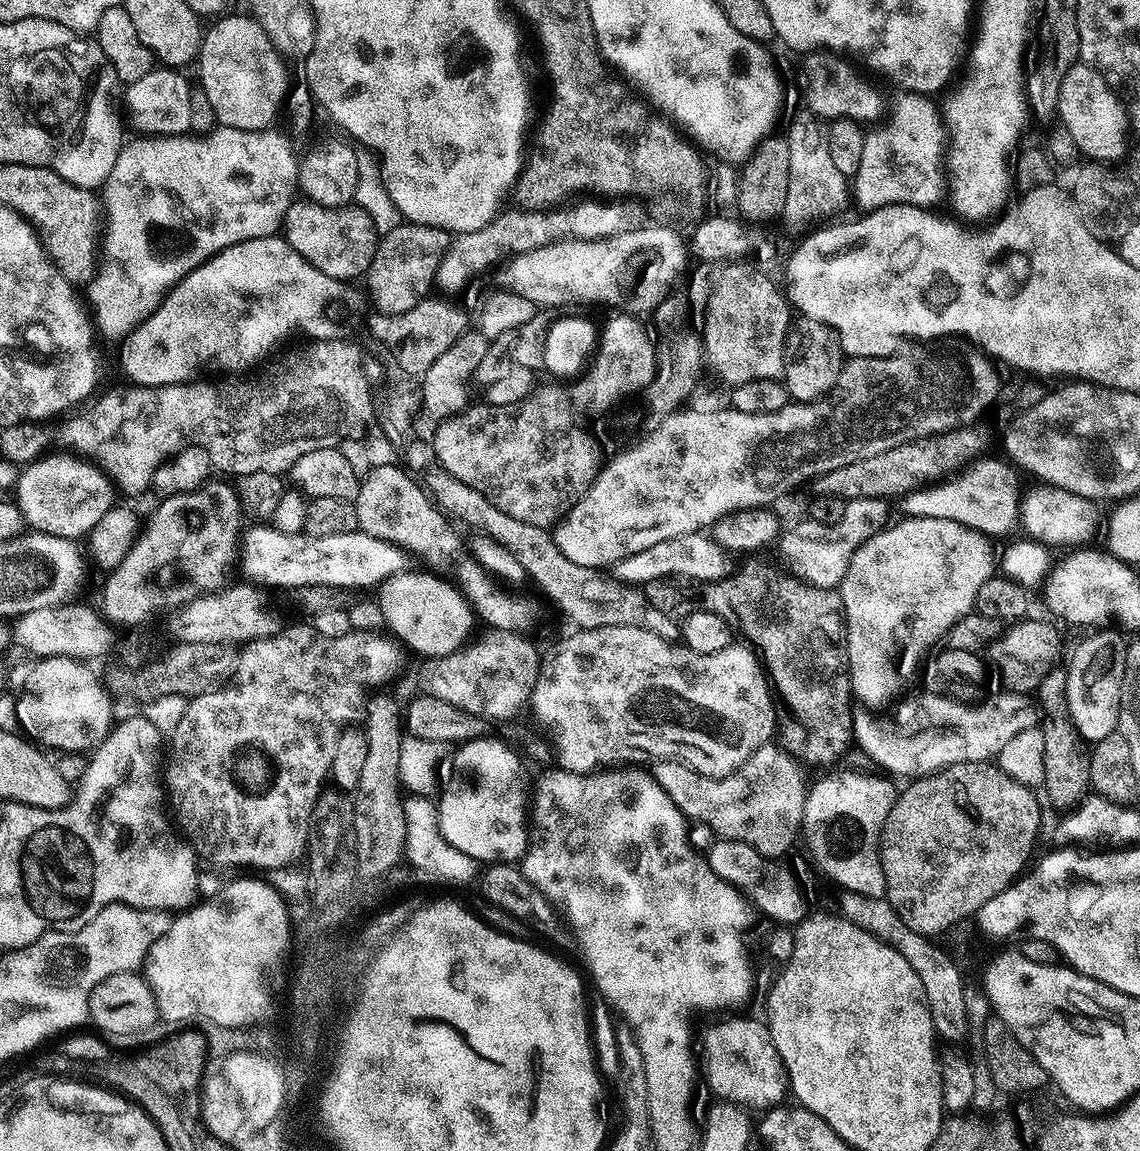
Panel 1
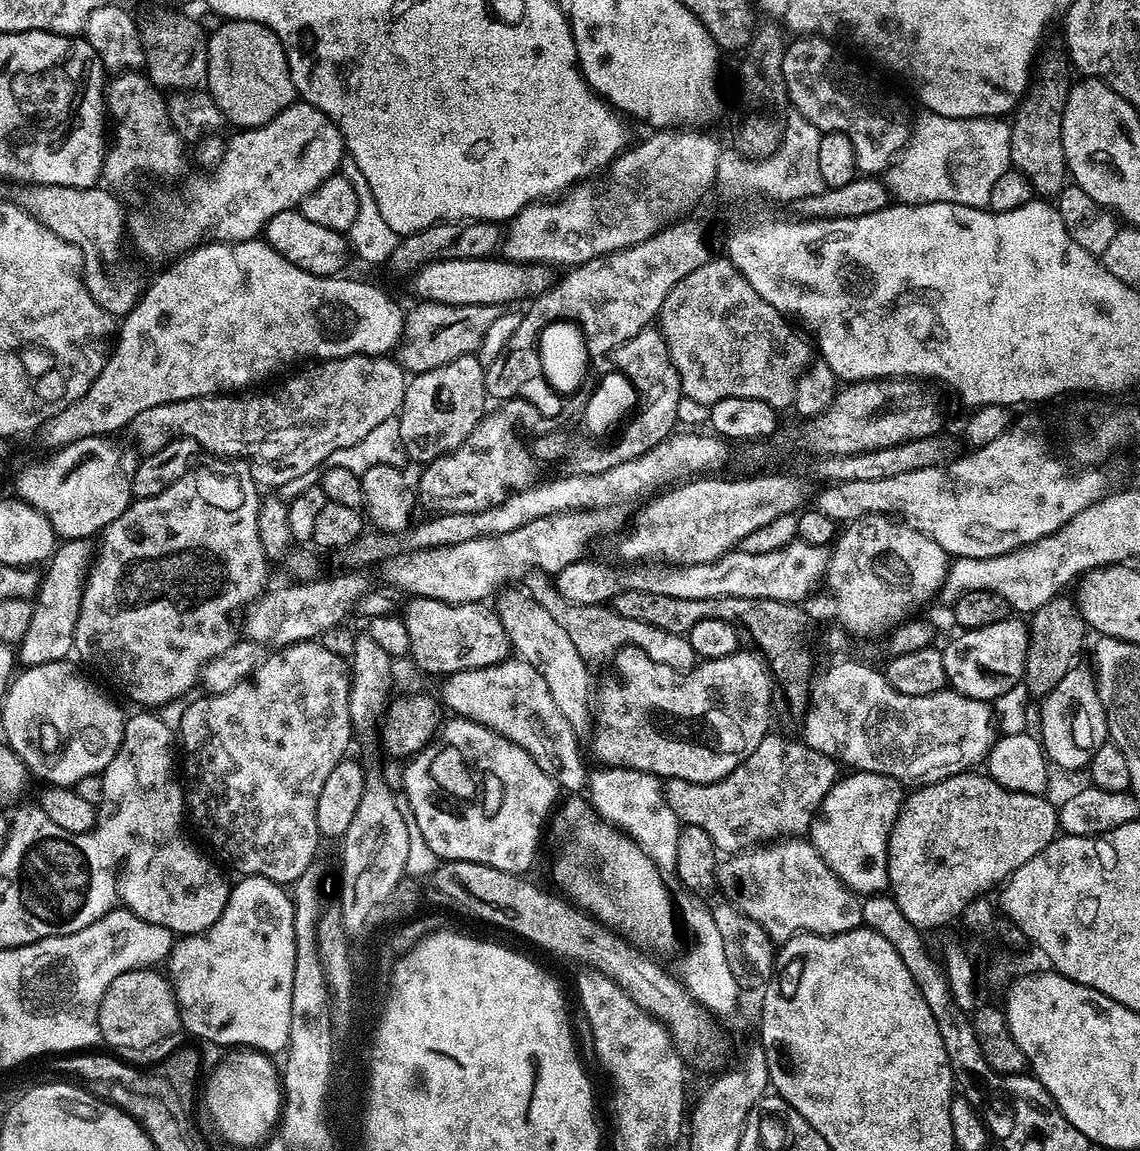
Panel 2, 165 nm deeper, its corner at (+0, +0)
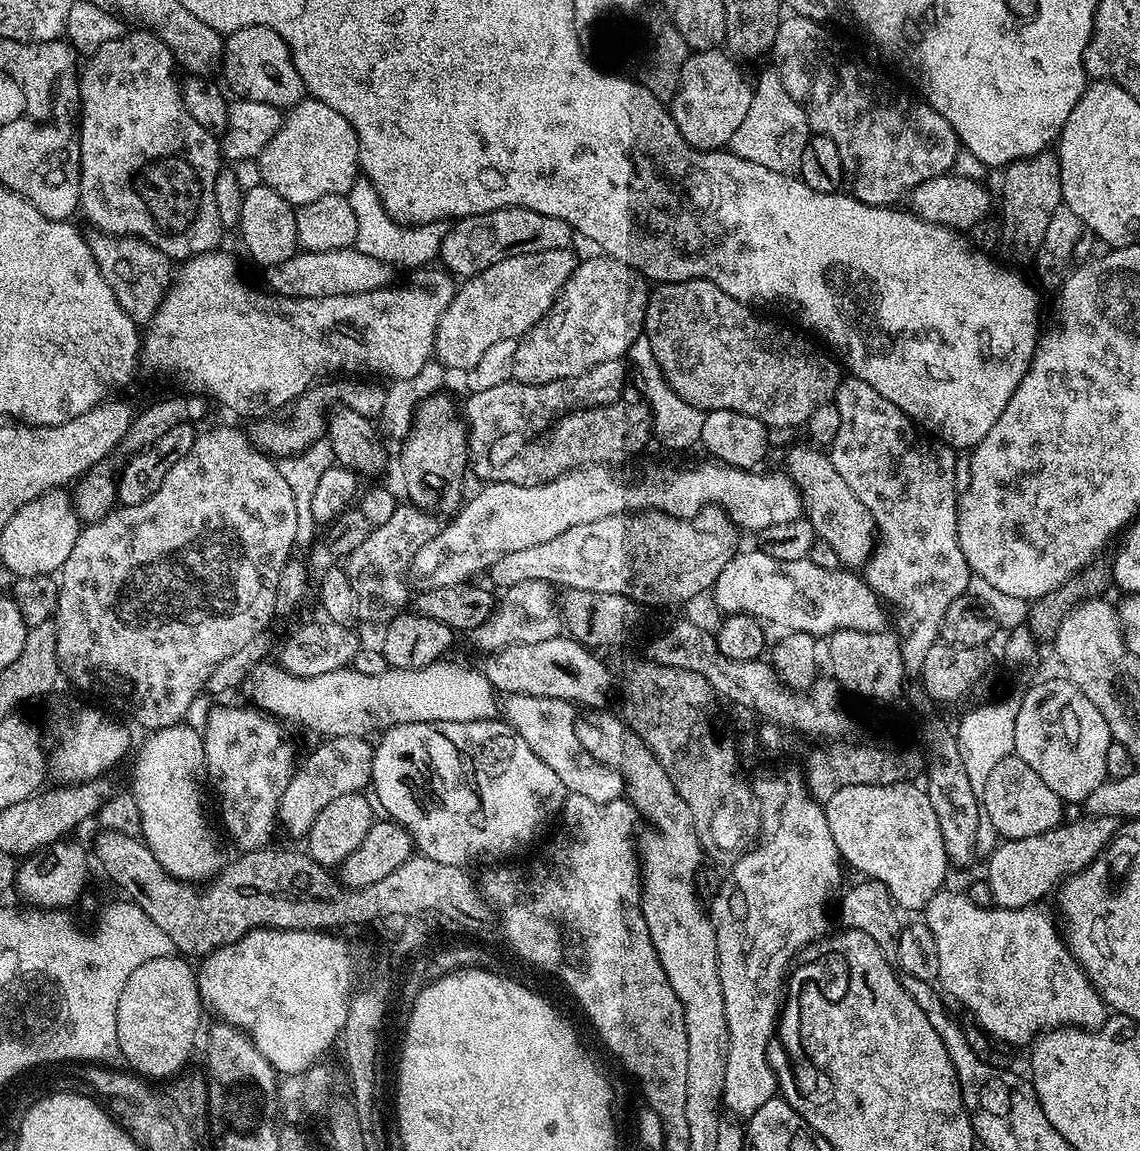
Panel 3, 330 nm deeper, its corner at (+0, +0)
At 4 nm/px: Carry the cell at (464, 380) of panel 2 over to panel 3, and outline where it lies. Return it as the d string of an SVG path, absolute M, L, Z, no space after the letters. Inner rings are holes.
M444 395L427 396L414 408L411 428L402 440L404 449L400 452L400 468L404 471L404 488L408 491L407 499L424 512L439 514L441 517L448 518L461 507L460 495L464 492L464 475L468 472L470 453L469 430L465 421L458 415L458 404Z

